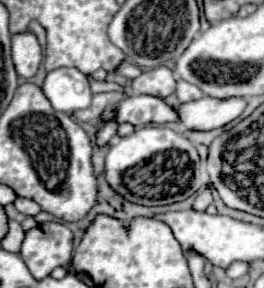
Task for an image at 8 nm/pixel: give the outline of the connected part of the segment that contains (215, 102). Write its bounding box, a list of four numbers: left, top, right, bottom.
[174,97,246,131]

